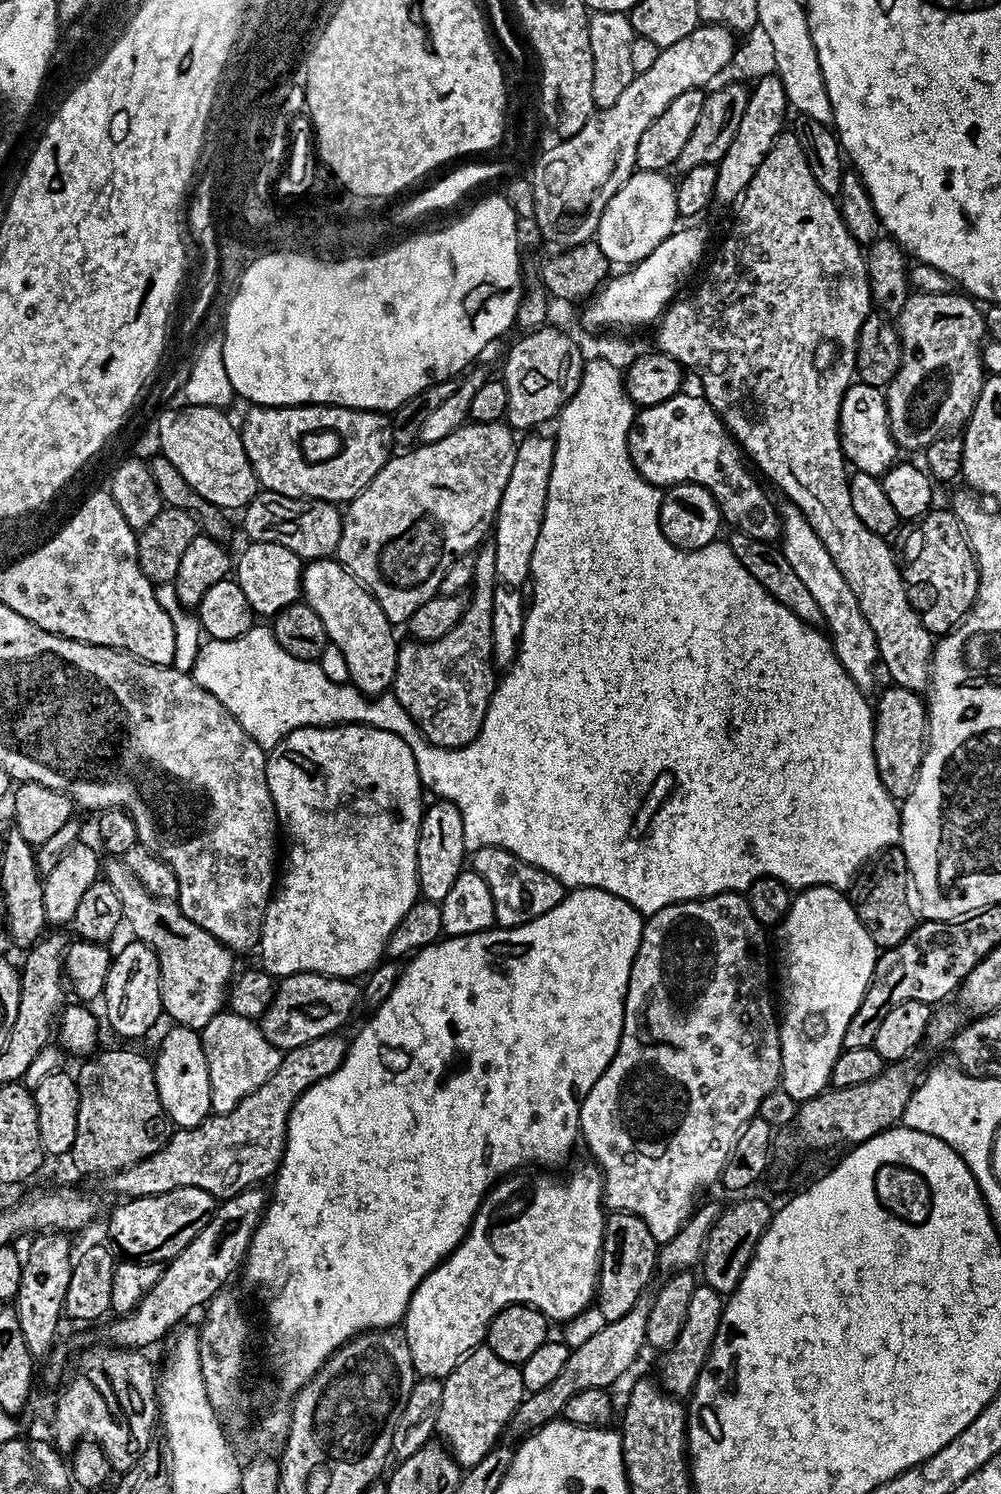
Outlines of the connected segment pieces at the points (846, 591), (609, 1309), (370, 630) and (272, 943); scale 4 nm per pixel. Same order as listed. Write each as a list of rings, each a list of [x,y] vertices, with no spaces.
[[[785,501],[779,505],[780,513],[780,540],[782,541],[782,551],[784,557],[794,569],[794,574],[805,584],[806,590],[813,595],[814,602],[818,603],[820,617],[826,627],[828,637],[835,650],[835,656],[851,680],[859,686],[863,692],[875,684],[876,678],[873,674],[874,666],[877,667],[879,652],[877,650],[877,640],[874,632],[870,629],[870,624],[866,616],[862,614],[861,607],[858,606],[858,598],[854,595],[854,590],[846,583],[846,578],[838,571],[838,566],[834,565],[834,560],[827,553],[814,533],[814,528],[810,526],[809,520],[805,518],[800,510],[793,503]]]
[[[612,1212],[604,1221],[604,1237],[600,1247],[600,1271],[596,1273],[596,1295],[594,1297],[595,1307],[600,1308],[603,1318],[607,1321],[622,1318],[622,1314],[630,1314],[634,1302],[645,1295],[648,1283],[652,1280],[652,1271],[655,1273],[658,1268],[658,1245],[654,1234],[638,1218],[629,1212]]]
[[[335,558],[309,560],[302,568],[302,600],[322,618],[331,647],[342,650],[350,682],[366,696],[380,696],[389,691],[396,679],[398,640],[392,637],[394,625],[386,618],[376,597],[344,569]]]
[[[341,724],[326,728],[294,730],[282,743],[267,753],[267,758],[266,782],[270,786],[270,798],[276,807],[277,821],[283,827],[284,824],[288,827],[288,832],[296,845],[292,848],[292,865],[289,866],[285,876],[283,873],[282,883],[275,889],[272,899],[268,901],[264,925],[260,931],[258,953],[260,952],[261,962],[259,963],[263,971],[273,978],[283,978],[299,972],[320,972],[323,976],[345,978],[363,977],[371,973],[372,969],[385,959],[388,939],[390,934],[394,934],[394,926],[402,922],[406,910],[410,910],[410,906],[414,906],[420,896],[416,863],[420,819],[424,816],[426,800],[420,797],[422,785],[418,778],[418,766],[414,766],[414,754],[410,754],[410,746],[406,746],[406,742],[398,738],[398,734],[378,730],[368,724]]]

